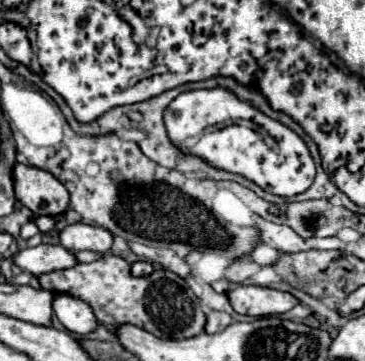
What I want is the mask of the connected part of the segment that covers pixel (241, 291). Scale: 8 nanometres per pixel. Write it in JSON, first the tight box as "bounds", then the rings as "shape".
{"bounds":[227,286,299,318],"shape":[[[235,286],[229,290],[227,296],[235,312],[257,318],[285,314],[287,310],[299,304],[299,300],[293,294],[263,286]]]}

